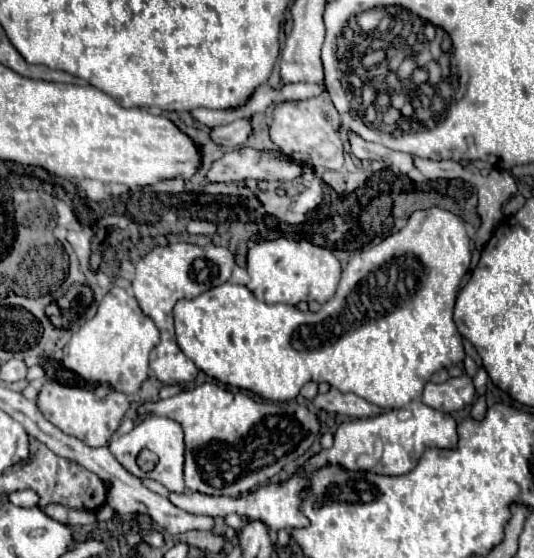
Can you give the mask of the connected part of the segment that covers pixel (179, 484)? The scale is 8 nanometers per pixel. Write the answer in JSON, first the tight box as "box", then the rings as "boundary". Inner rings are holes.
{"box":[109,417,185,491],"boundary":[[[147,417],[143,419],[139,425],[135,425],[127,435],[117,437],[111,441],[109,445],[113,457],[127,469],[131,471],[135,477],[151,477],[155,481],[159,481],[161,485],[165,485],[169,491],[185,491],[183,485],[183,453],[185,453],[185,443],[183,443],[183,431],[179,423],[173,423],[171,419],[165,417]],[[141,449],[149,449],[159,457],[159,463],[155,465],[155,469],[151,473],[143,473],[137,467],[137,455]]]}

